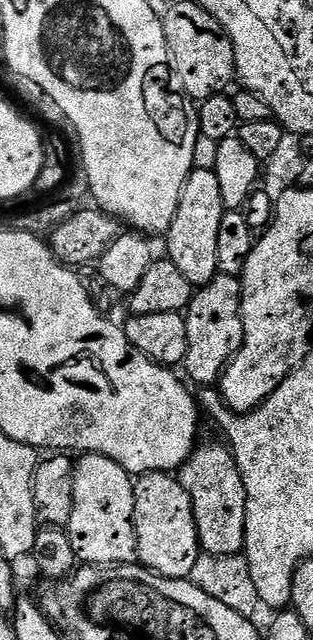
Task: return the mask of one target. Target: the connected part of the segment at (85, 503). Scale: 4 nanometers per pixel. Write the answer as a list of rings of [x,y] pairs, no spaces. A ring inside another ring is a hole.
[[[84,454],[75,462],[73,486],[73,516],[65,531],[71,538],[80,563],[102,568],[105,566],[126,566],[137,558],[137,536],[135,535],[135,483],[121,464],[100,454]]]

